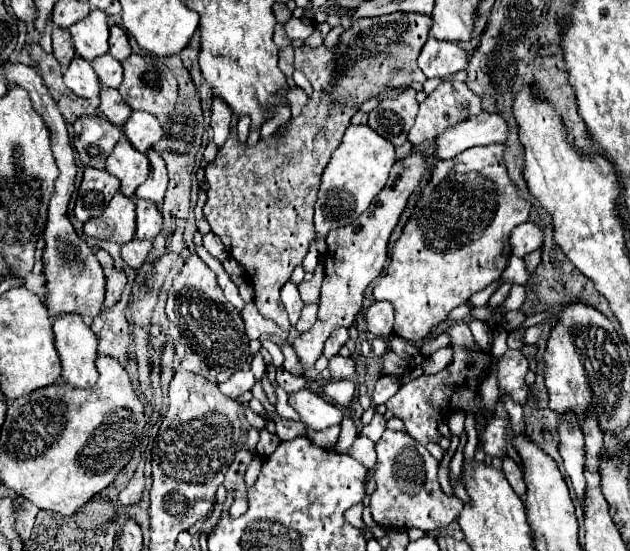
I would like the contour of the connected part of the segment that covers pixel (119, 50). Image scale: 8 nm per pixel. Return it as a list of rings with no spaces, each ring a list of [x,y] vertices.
[[[113,25],[109,29],[109,53],[117,59],[123,61],[131,55],[131,45],[129,45],[129,37],[127,31],[121,29],[119,25]]]

